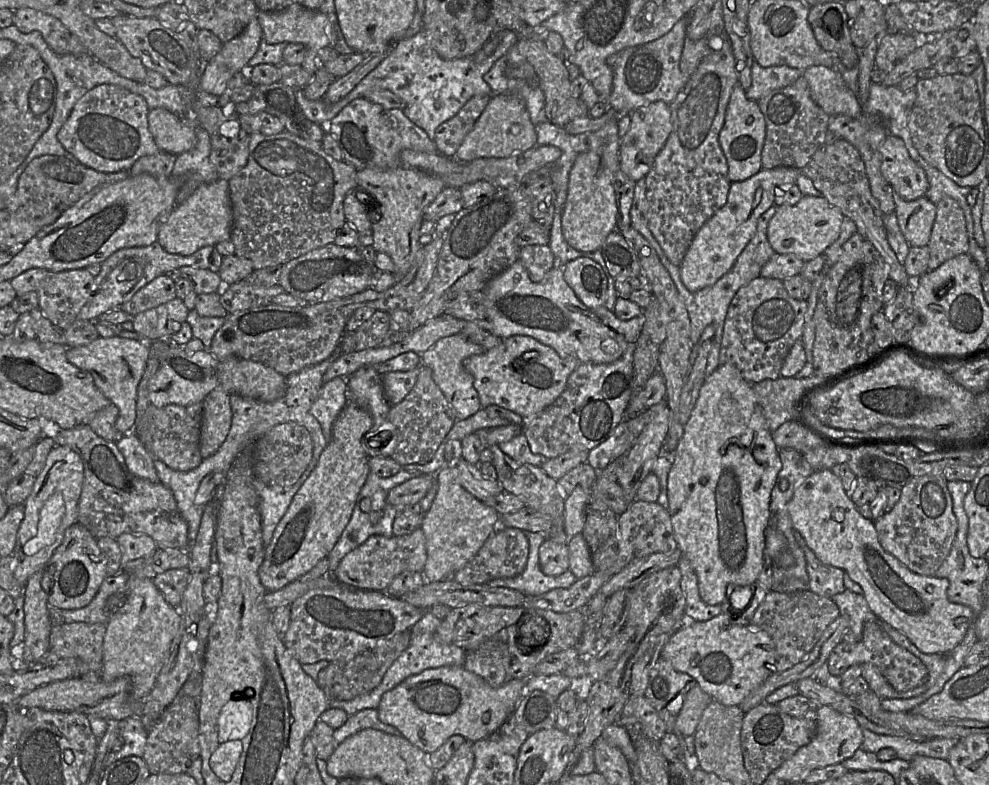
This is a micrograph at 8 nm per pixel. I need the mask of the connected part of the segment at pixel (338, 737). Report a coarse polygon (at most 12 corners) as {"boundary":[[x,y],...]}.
{"boundary":[[376,709],[349,716],[334,730],[340,744],[364,729],[401,736],[395,727],[379,720]]}

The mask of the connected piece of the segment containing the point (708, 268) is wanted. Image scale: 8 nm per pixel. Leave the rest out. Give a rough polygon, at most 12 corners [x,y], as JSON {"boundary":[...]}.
{"boundary":[[801,169],[730,184],[680,264],[692,293],[716,283]]}

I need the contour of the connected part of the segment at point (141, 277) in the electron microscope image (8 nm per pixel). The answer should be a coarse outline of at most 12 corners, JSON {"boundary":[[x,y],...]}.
{"boundary":[[158,242],[117,250],[101,263],[77,319],[119,309],[156,277],[208,268],[214,246],[190,256]]}

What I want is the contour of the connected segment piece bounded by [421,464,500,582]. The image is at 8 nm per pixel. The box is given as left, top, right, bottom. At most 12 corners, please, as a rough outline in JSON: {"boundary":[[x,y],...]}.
{"boundary":[[454,466],[435,474],[423,514],[428,582],[451,579],[500,515],[466,491]]}

